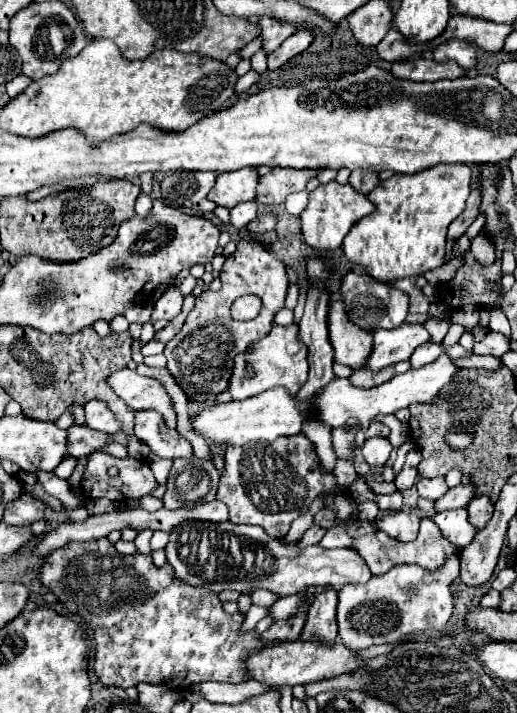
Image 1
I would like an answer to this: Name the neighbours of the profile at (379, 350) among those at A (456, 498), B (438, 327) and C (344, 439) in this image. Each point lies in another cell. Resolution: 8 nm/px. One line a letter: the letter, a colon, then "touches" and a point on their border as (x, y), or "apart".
A: apart
B: touches (427, 331)
C: apart

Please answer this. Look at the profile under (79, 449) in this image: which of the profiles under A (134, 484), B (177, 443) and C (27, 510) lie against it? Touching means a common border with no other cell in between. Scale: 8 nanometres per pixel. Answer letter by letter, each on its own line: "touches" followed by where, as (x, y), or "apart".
A: touches (96, 450)
B: apart
C: apart

